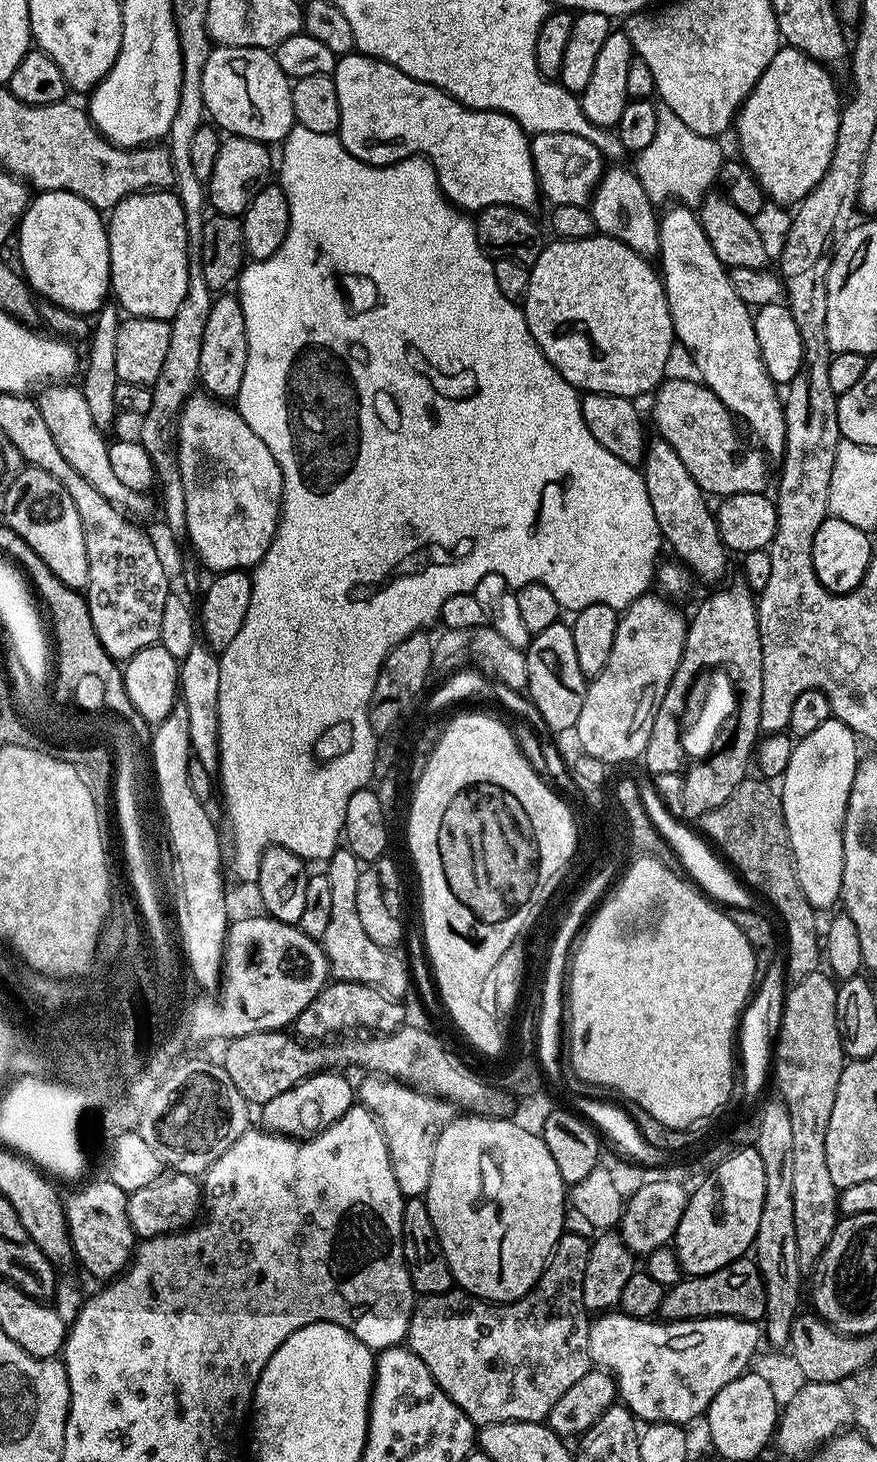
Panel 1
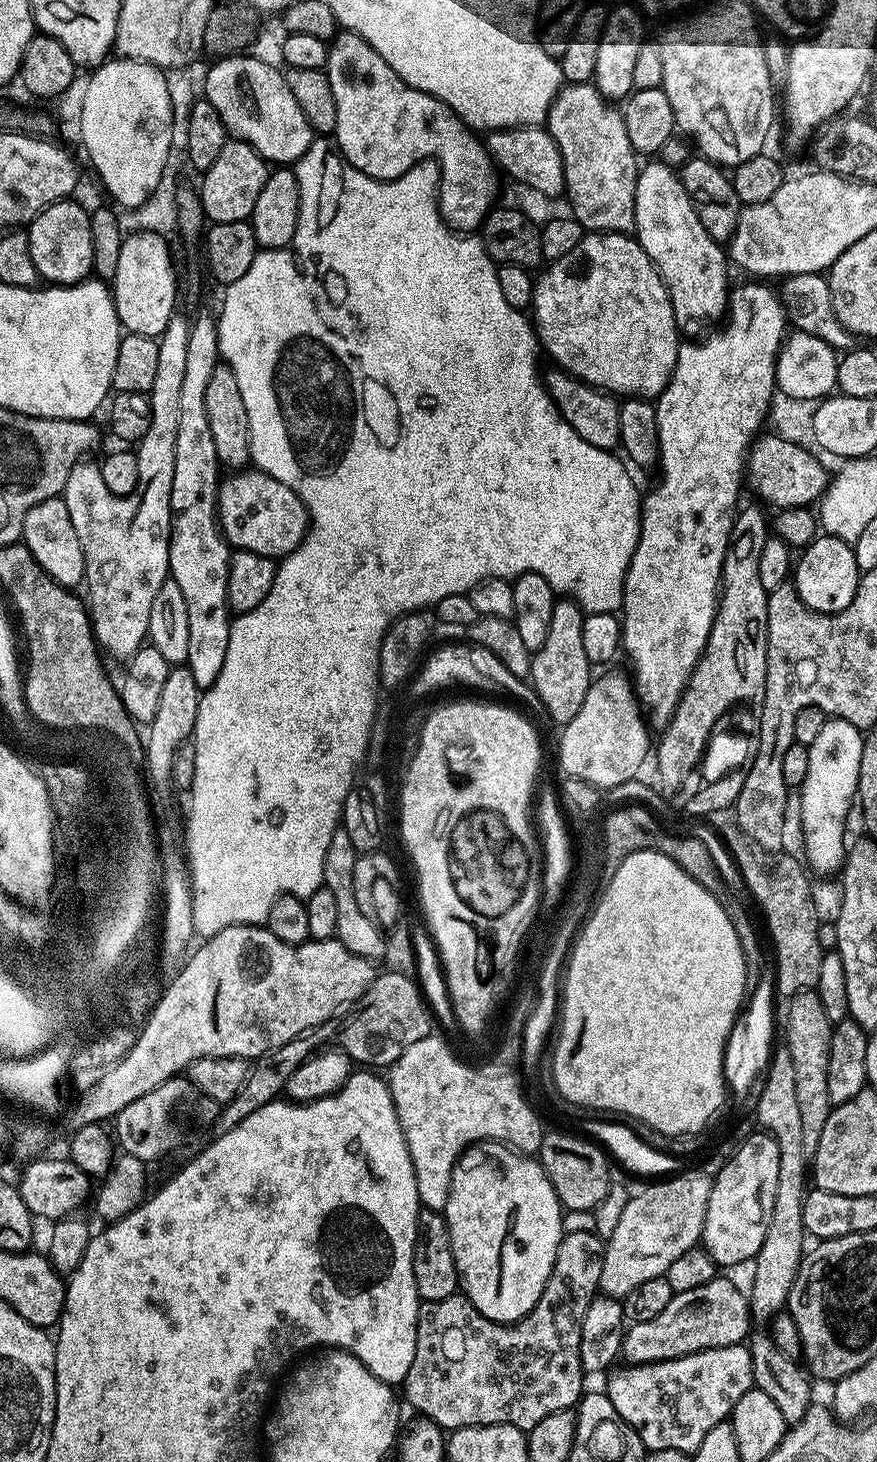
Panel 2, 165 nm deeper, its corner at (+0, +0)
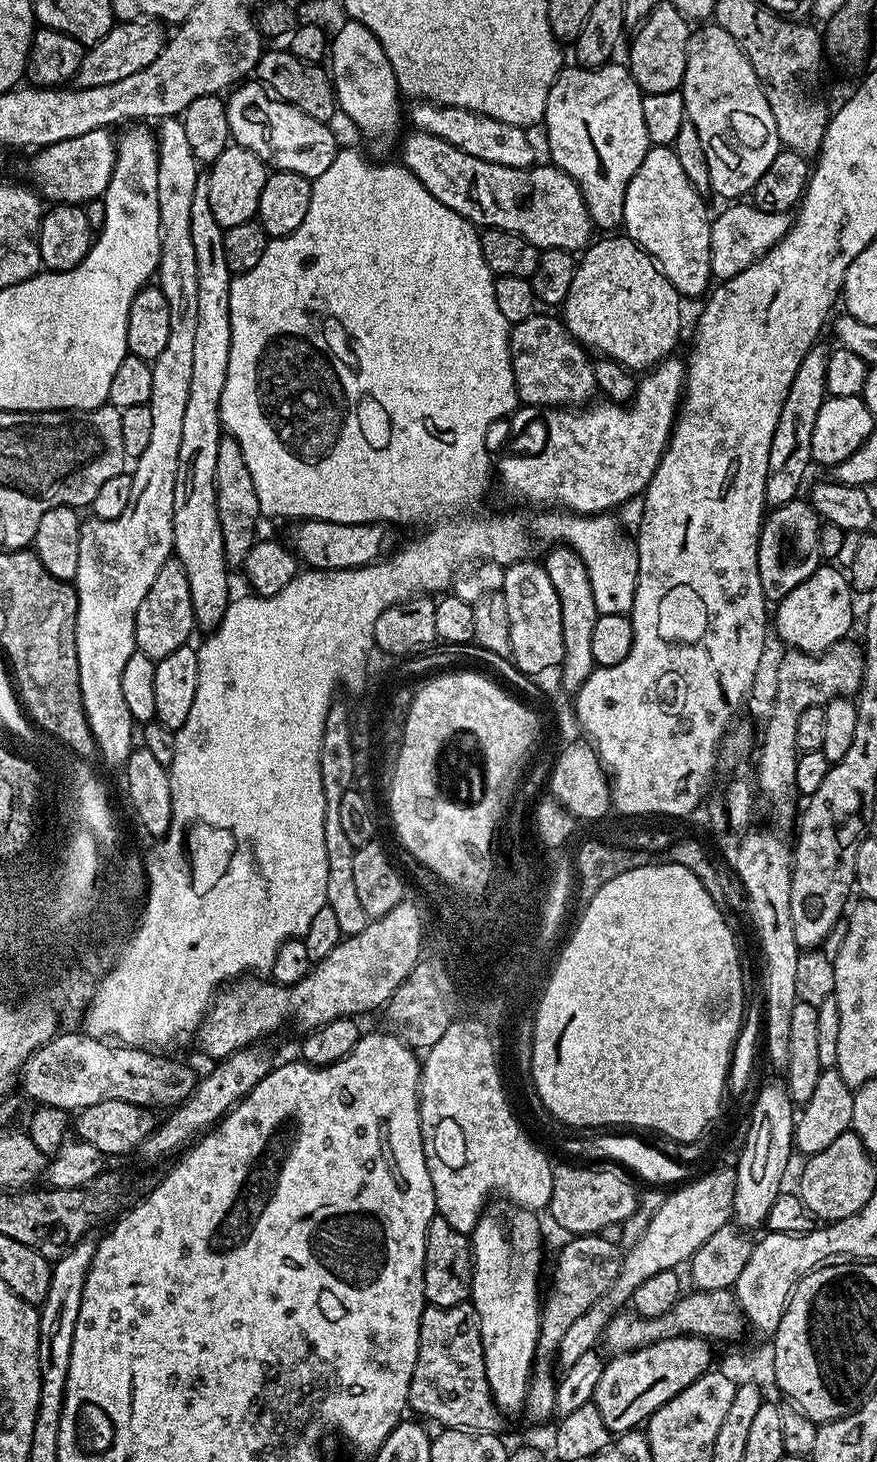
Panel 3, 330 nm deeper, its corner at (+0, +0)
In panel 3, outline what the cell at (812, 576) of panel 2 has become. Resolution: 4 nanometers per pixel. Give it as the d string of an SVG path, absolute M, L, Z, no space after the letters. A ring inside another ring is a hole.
M822 566L802 582L802 586L794 586L786 598L782 598L774 608L774 632L784 640L789 649L797 652L824 652L827 648L832 648L839 644L841 640L849 635L848 631L852 628L852 598L854 591L849 583L849 577L839 572L839 567Z

